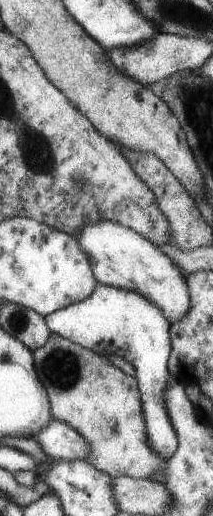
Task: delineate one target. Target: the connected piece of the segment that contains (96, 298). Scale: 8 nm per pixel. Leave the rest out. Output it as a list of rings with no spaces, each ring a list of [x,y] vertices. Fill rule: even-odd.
[[[98,283],[88,298],[56,310],[46,315],[44,320],[51,333],[96,354],[103,355],[110,352],[132,364],[140,392],[140,410],[144,418],[146,444],[158,456],[168,460],[176,452],[177,438],[168,420],[168,414],[164,410],[164,394],[162,394],[168,376],[166,362],[170,354],[171,325],[162,316],[162,312],[154,304],[150,304],[144,296],[138,296],[136,292]]]

